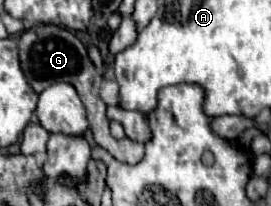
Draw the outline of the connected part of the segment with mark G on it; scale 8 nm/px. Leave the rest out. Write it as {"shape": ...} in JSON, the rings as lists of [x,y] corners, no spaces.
{"shape":[[[39,25],[33,29],[27,29],[21,39],[19,39],[19,59],[21,59],[21,69],[25,71],[25,77],[29,79],[29,85],[33,87],[35,93],[41,93],[43,87],[49,87],[53,83],[73,83],[73,87],[77,89],[85,109],[87,109],[87,119],[91,125],[91,133],[97,141],[97,145],[101,145],[103,149],[107,149],[117,161],[123,163],[139,163],[145,157],[145,145],[143,143],[133,143],[129,139],[117,141],[111,137],[109,133],[109,119],[105,115],[105,103],[99,97],[99,87],[101,87],[101,73],[95,69],[93,61],[87,55],[87,47],[67,29],[57,27],[57,25]]]}

